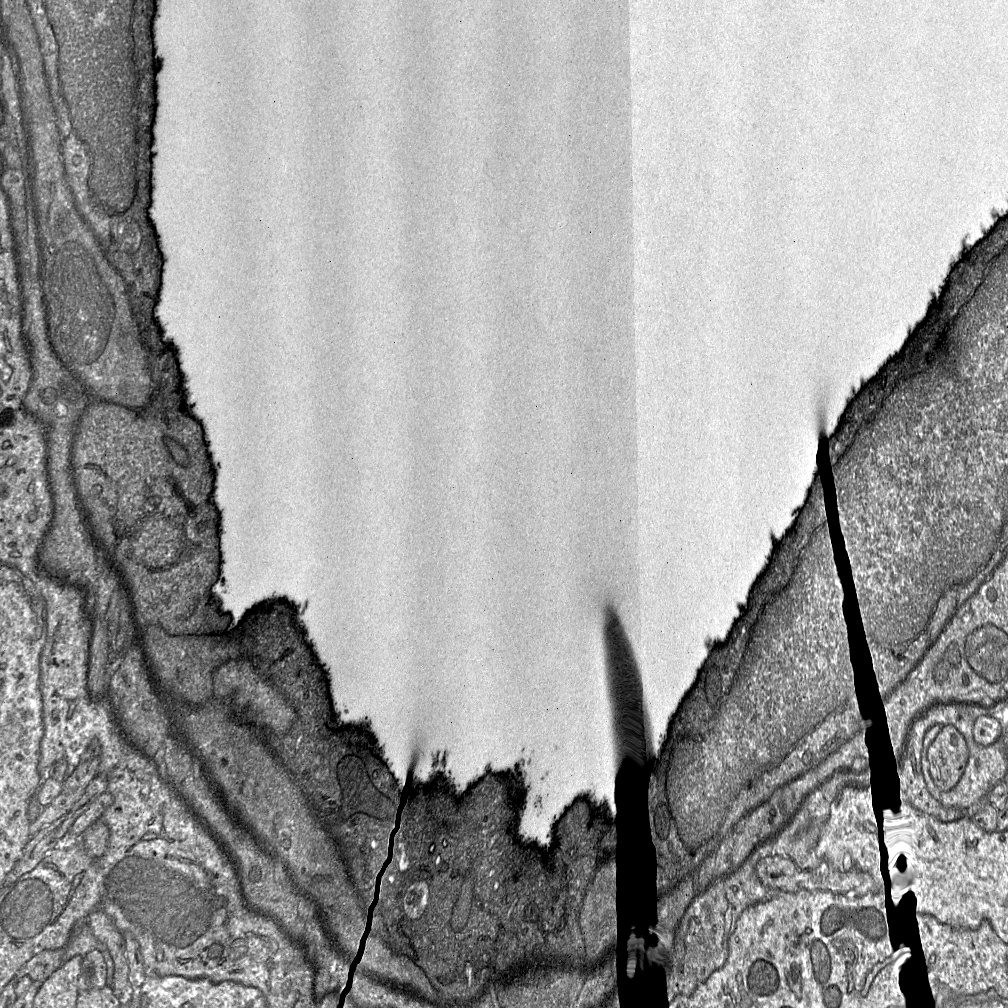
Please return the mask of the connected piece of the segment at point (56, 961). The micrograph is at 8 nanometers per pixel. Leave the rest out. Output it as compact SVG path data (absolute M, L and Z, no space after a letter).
M65 949L44 950L30 959L12 979L17 998L22 996L32 984L43 982L64 963Z

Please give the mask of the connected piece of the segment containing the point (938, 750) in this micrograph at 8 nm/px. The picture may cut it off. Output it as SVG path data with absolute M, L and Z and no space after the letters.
M959 723L943 726L935 740L935 768L941 790L951 790L962 777L970 751Z

